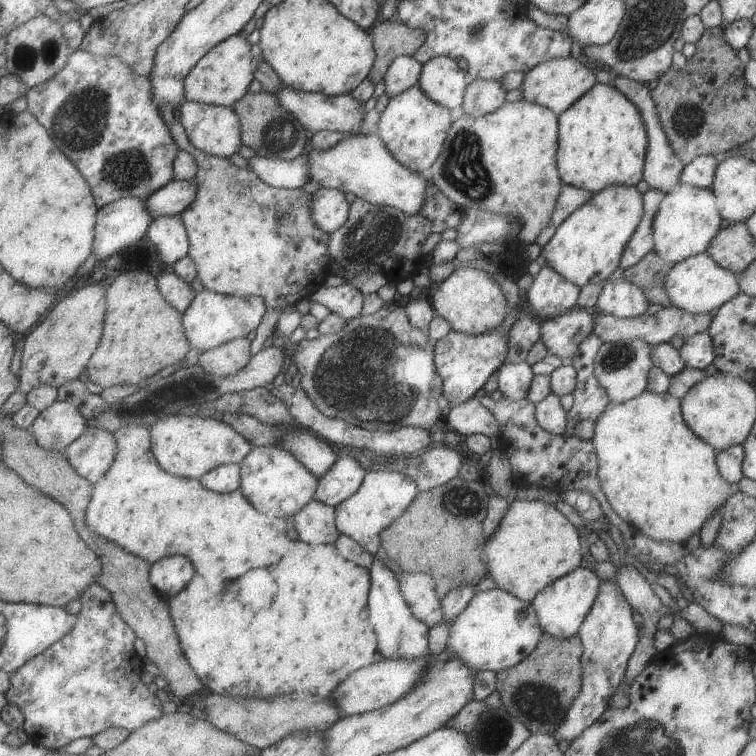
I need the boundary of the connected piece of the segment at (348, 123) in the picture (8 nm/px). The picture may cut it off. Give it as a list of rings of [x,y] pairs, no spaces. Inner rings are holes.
[[[283,85],[282,89],[279,89],[275,94],[277,99],[280,100],[280,104],[283,105],[290,113],[296,116],[296,119],[309,131],[316,133],[322,130],[332,130],[339,132],[346,132],[351,135],[358,135],[357,130],[363,122],[363,116],[365,116],[365,103],[355,100],[349,93],[339,96],[327,96],[323,93],[298,91],[293,87]]]

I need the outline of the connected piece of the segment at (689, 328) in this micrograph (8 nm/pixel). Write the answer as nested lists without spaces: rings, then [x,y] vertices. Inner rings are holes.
[[[670,305],[653,315],[639,315],[636,317],[619,318],[609,313],[593,311],[592,332],[595,333],[602,342],[616,343],[620,340],[639,339],[648,345],[668,341],[673,334],[679,334],[683,339],[693,336],[695,333],[705,331],[712,319],[712,314],[692,315],[680,308]]]

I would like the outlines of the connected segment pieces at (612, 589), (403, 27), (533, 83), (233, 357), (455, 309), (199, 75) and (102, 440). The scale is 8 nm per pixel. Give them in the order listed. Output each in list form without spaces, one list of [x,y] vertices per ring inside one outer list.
[[[601,579],[597,596],[578,628],[577,634],[582,644],[579,659],[581,686],[564,712],[559,726],[551,735],[557,742],[565,740],[570,743],[608,707],[612,694],[624,678],[627,661],[637,644],[638,628],[631,616],[633,610],[616,585],[615,579]]]
[[[396,17],[379,20],[369,30],[374,38],[376,64],[372,68],[369,80],[379,84],[387,76],[389,67],[401,55],[414,55],[426,42],[426,32],[412,29]]]
[[[569,56],[536,64],[531,71],[523,75],[518,89],[521,91],[521,100],[539,104],[558,115],[571,106],[584,92],[587,92],[595,82],[593,70],[587,68],[578,59]]]
[[[245,337],[204,351],[199,364],[213,376],[227,376],[247,367],[252,358],[251,341]]]
[[[474,268],[458,270],[453,272],[448,279],[445,279],[433,295],[433,304],[438,314],[451,323],[453,331],[461,331],[468,335],[482,335],[499,328],[510,308],[500,284],[492,279],[487,270]]]
[[[242,33],[220,42],[197,63],[186,80],[186,100],[212,105],[233,106],[249,93],[249,84],[256,79],[253,48]]]
[[[88,427],[88,430],[65,449],[68,461],[87,480],[97,484],[116,462],[120,451],[113,431],[101,427]]]

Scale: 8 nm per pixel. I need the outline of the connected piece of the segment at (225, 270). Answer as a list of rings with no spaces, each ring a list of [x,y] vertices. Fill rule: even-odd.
[[[173,119],[170,130],[171,136],[173,136],[173,140],[175,140],[177,147],[179,147],[180,150],[189,152],[191,156],[194,156],[199,165],[195,178],[196,184],[198,185],[198,191],[194,201],[182,212],[182,217],[185,226],[188,228],[191,244],[191,258],[195,260],[198,268],[198,277],[204,282],[206,288],[210,291],[217,291],[218,293],[235,295],[238,297],[261,297],[264,298],[264,301],[268,305],[269,312],[271,310],[283,312],[286,308],[294,307],[300,300],[309,299],[314,292],[317,292],[323,287],[327,277],[332,274],[331,263],[333,258],[328,249],[329,239],[332,238],[332,235],[323,230],[313,218],[312,194],[305,192],[305,190],[302,189],[280,189],[274,187],[273,185],[267,184],[267,182],[265,182],[253,169],[249,168],[249,166],[237,167],[227,157],[210,155],[209,153],[204,153],[202,150],[195,148],[189,141],[185,128],[179,120]]]

